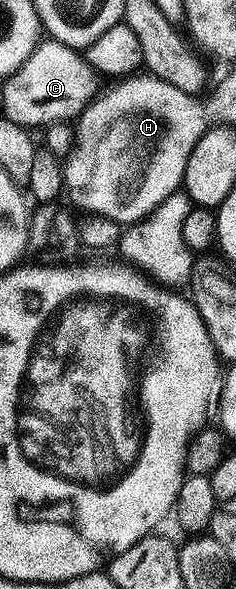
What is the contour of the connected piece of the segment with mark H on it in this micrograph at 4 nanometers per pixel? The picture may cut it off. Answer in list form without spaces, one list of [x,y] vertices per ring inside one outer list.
[[[135,72],[121,80],[115,81],[105,90],[106,87],[82,109],[82,113],[76,119],[76,125],[72,130],[70,153],[65,155],[64,158],[64,194],[67,199],[70,197],[71,203],[69,202],[69,205],[71,207],[79,206],[86,213],[84,214],[86,216],[107,218],[110,221],[121,224],[133,224],[139,222],[141,218],[148,217],[162,202],[168,200],[173,194],[179,193],[182,186],[184,168],[188,164],[188,156],[192,156],[192,148],[196,148],[200,136],[204,136],[204,132],[208,128],[206,106],[201,102],[203,100],[201,97],[180,92],[180,88],[172,88],[172,84],[160,80],[155,74],[149,72]]]

